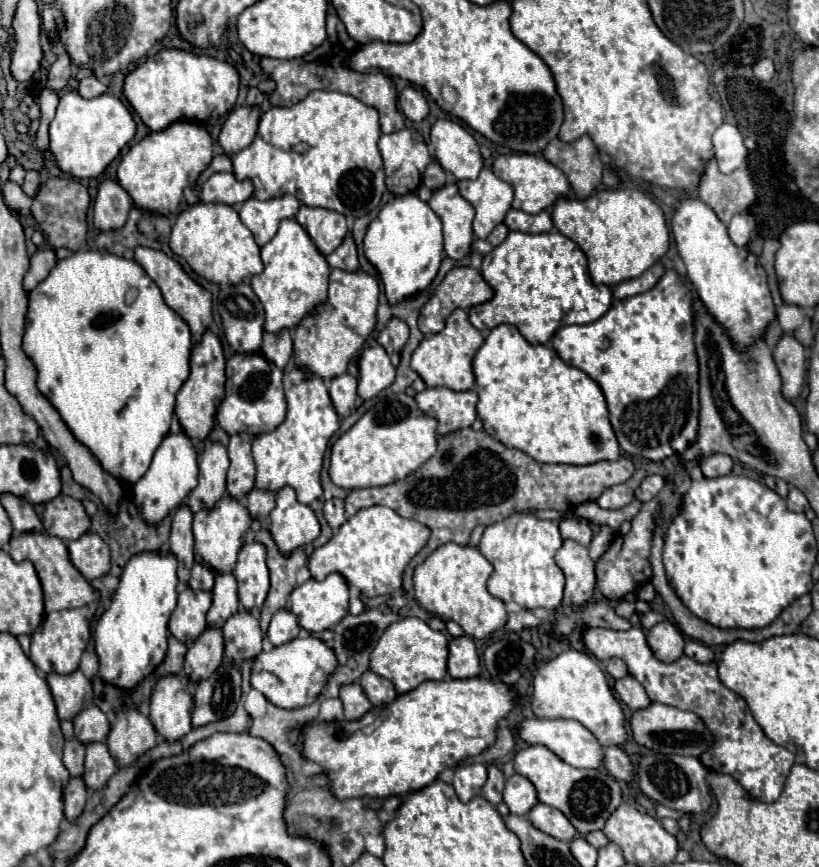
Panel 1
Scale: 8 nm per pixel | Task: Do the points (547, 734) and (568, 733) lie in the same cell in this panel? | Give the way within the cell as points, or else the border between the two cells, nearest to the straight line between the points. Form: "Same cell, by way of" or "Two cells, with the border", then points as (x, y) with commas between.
Same cell, by way of (560, 725)

